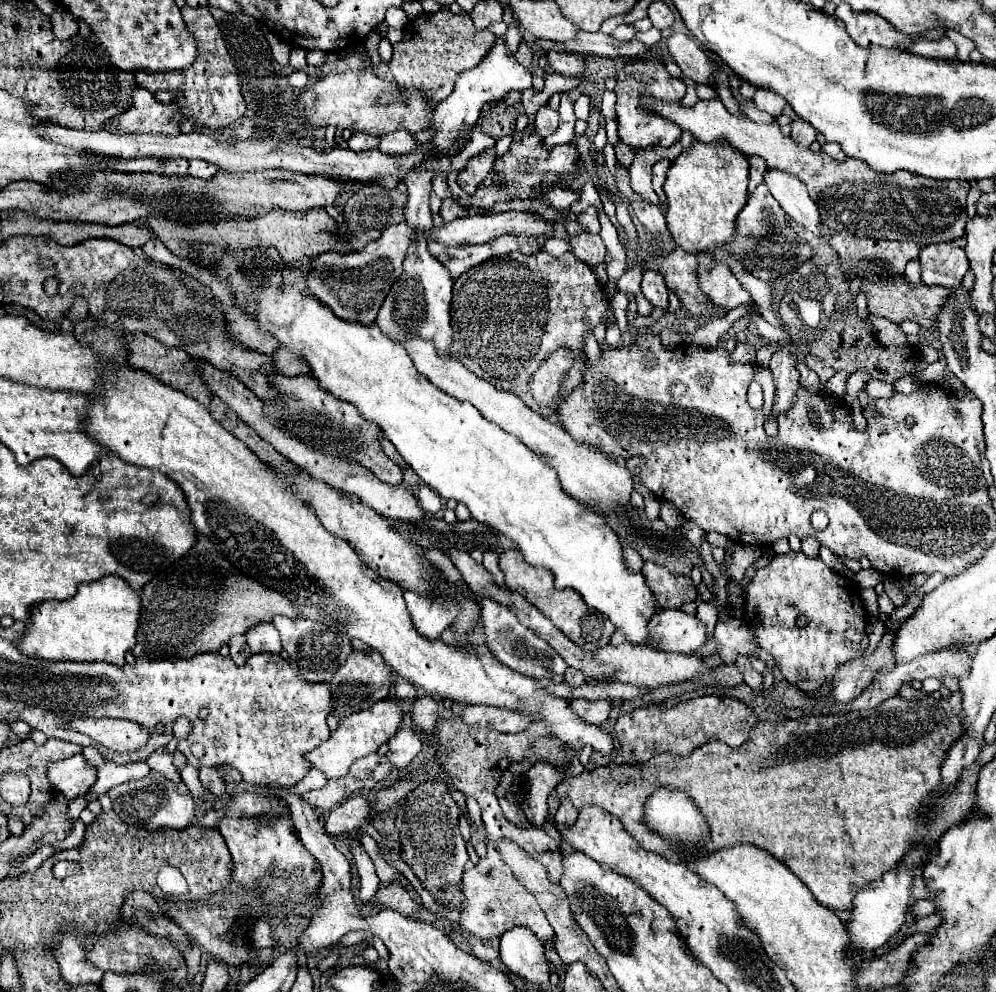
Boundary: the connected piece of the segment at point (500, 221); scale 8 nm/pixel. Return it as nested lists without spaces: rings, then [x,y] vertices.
[[[503,212],[503,214],[473,214],[473,216],[463,216],[455,218],[451,222],[445,222],[443,226],[433,226],[425,230],[427,240],[435,240],[443,246],[463,246],[463,244],[485,244],[497,236],[503,234],[517,234],[517,236],[545,236],[553,232],[553,224],[533,216],[529,212]]]

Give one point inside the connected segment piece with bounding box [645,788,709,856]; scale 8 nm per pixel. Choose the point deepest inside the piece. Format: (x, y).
(672, 814)

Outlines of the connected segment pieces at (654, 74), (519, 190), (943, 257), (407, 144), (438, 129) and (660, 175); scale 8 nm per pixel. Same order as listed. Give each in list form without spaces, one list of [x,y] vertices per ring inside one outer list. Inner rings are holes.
[[[641,60],[641,62],[629,62],[625,68],[617,74],[617,126],[619,126],[619,138],[631,148],[647,148],[657,146],[661,140],[669,140],[669,146],[681,140],[681,128],[677,124],[669,124],[669,120],[661,120],[661,116],[645,116],[641,112],[641,96],[653,96],[658,100],[679,102],[686,94],[685,82],[679,78],[671,78],[665,72],[665,66],[657,60]],[[641,95],[641,96],[640,96]]]
[[[527,130],[521,140],[513,140],[511,150],[497,158],[493,174],[499,174],[497,184],[485,186],[481,184],[477,194],[471,196],[471,206],[479,210],[491,210],[495,202],[511,202],[511,200],[541,200],[541,190],[551,186],[569,186],[577,178],[577,148],[573,144],[555,146],[553,150],[543,148],[543,140]]]
[[[965,238],[925,246],[921,250],[919,264],[923,284],[959,288],[965,272],[969,270],[969,260],[965,256]]]
[[[401,130],[401,132],[389,132],[379,138],[381,140],[381,152],[395,152],[395,154],[411,154],[417,150],[417,140],[413,134]]]
[[[503,38],[497,40],[497,44],[491,48],[491,52],[481,60],[481,64],[477,68],[473,68],[471,72],[463,72],[457,82],[455,82],[455,90],[451,92],[449,98],[445,98],[443,102],[437,104],[435,108],[435,118],[437,124],[433,126],[435,130],[435,136],[433,136],[433,144],[435,144],[435,150],[441,152],[445,150],[457,136],[459,130],[463,128],[469,128],[473,126],[479,116],[481,116],[481,108],[487,104],[487,102],[495,102],[495,100],[501,100],[507,92],[511,90],[525,90],[531,86],[531,72],[521,66],[515,58],[513,52],[509,52],[507,44]]]
[[[662,159],[653,166],[653,190],[657,192],[657,196],[661,198],[661,202],[665,204],[665,194],[663,194],[663,182],[665,182],[665,174],[671,166],[671,161]]]

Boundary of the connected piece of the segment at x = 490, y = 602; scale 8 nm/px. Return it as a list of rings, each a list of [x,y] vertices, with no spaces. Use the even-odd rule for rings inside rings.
[[[481,598],[481,616],[491,654],[507,668],[533,678],[551,678],[553,674],[565,674],[569,664],[531,628],[523,626],[509,606],[497,604],[493,598]]]

